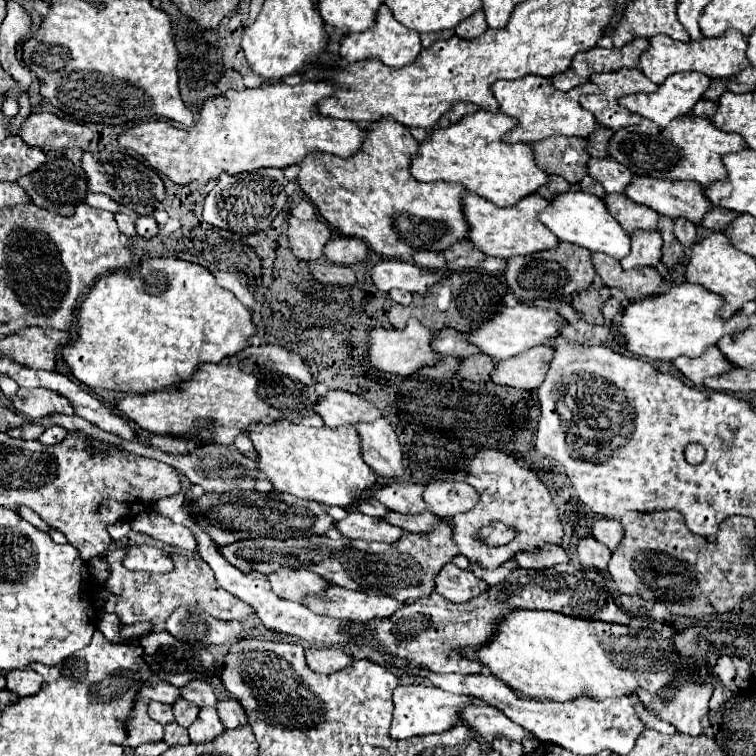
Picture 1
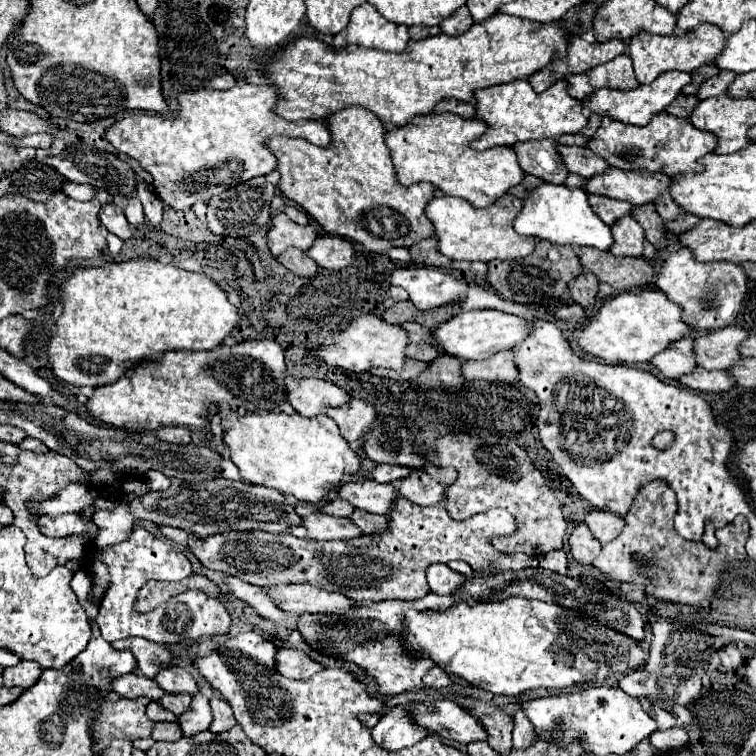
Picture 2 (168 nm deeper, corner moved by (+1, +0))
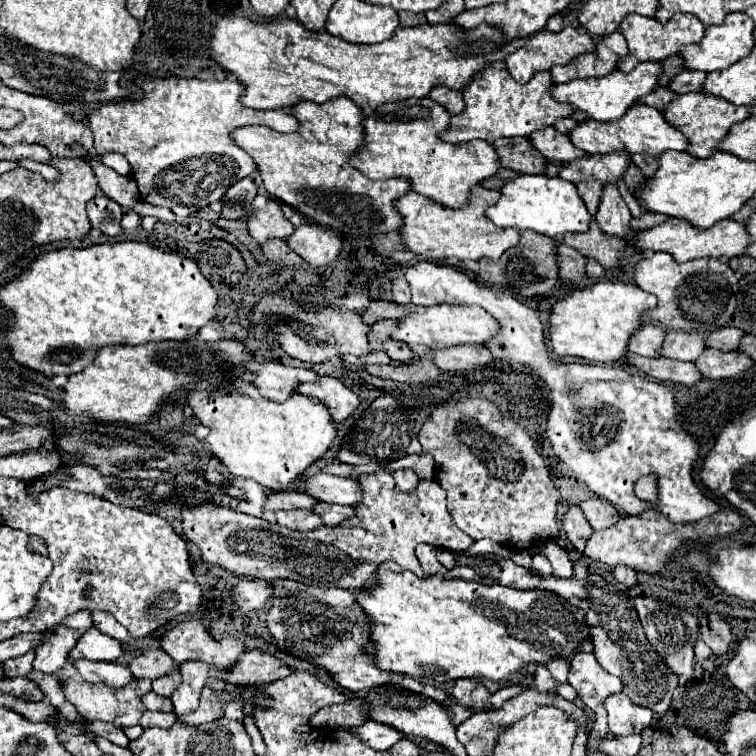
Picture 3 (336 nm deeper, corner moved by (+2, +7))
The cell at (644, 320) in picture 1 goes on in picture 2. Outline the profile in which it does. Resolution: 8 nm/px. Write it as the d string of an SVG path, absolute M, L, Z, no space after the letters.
M659 289L639 293L621 293L607 299L597 315L575 331L577 343L585 353L603 359L605 363L643 363L665 351L671 343L695 335L695 329L683 321L683 307L673 303Z

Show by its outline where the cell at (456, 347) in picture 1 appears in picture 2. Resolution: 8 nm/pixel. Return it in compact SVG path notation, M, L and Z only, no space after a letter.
M403 323L411 337L411 347L407 347L407 355L411 359L421 359L421 361L433 361L443 355L441 349L433 345L433 335L431 331L425 331L419 323Z

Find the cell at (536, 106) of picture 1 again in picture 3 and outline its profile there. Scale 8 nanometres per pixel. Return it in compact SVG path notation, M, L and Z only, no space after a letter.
M486 66L484 70L480 70L474 76L470 86L466 86L462 90L466 106L460 114L450 118L448 130L442 132L440 138L446 142L452 142L452 144L468 142L474 138L494 142L496 138L504 138L504 136L506 138L508 136L526 136L526 134L502 134L502 132L532 134L534 130L552 126L556 120L570 116L574 112L574 108L570 104L560 104L560 102L554 102L552 98L548 98L550 84L552 84L550 72L538 72L532 76L532 80L528 84L518 84L518 82L514 82L514 78L510 78L510 74L506 70L496 70L492 66Z

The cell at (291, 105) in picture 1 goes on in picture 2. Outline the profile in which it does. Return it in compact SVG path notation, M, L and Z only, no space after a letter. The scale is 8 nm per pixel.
M235 85L227 91L215 91L215 89L199 89L191 93L183 93L179 97L181 111L177 115L129 115L121 121L117 121L109 133L107 139L111 145L137 159L145 171L149 171L155 179L155 189L159 197L169 203L173 209L189 209L195 205L195 201L209 201L215 193L223 193L223 189L231 185L239 185L247 179L267 175L277 167L277 157L267 147L267 139L275 135L285 137L301 137L317 147L329 147L331 145L331 131L323 121L287 121L275 113L275 105L279 103L279 93L275 85Z

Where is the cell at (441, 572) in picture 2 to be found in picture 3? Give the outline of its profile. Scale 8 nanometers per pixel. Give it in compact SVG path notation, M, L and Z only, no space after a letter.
M428 544L416 546L416 558L418 558L424 574L428 574L428 576L434 576L434 574L440 576L442 574L444 566L436 562L436 550L432 546L428 546Z

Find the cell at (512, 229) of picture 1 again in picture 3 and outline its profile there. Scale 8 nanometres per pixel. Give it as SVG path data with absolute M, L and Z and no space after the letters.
M474 186L470 190L470 198L466 206L456 210L446 210L442 206L434 206L432 202L426 202L426 198L414 194L412 190L402 194L400 198L394 200L394 206L402 216L402 226L398 232L406 250L410 250L416 256L422 256L424 260L442 260L442 258L498 260L504 254L504 250L518 244L518 230L498 228L494 226L494 222L490 222L484 216L486 206L492 206L498 200L498 196L500 196L498 190L486 190L482 186Z

